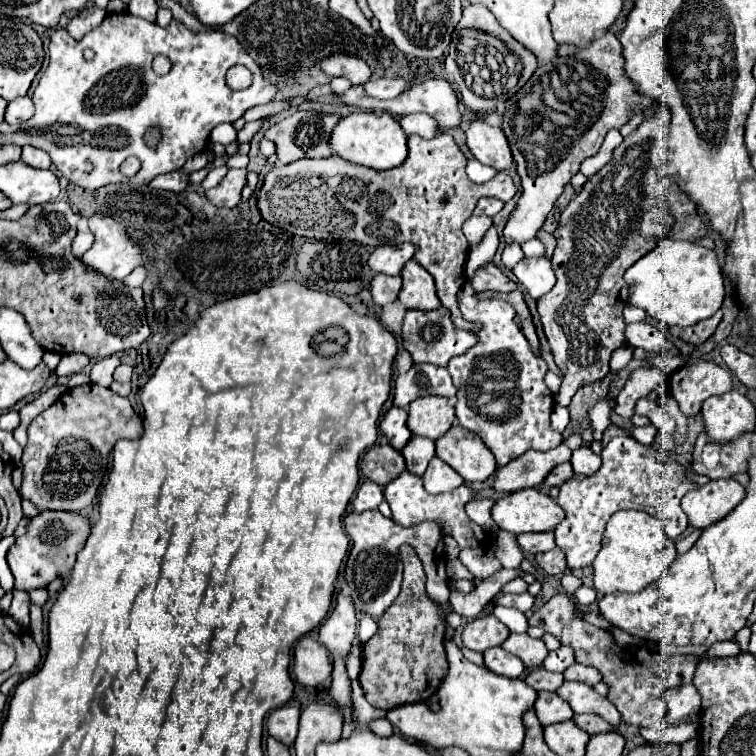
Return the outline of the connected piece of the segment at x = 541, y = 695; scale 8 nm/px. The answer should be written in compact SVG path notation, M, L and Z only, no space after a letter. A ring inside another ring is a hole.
M538 692L534 710L536 710L536 716L538 716L542 726L564 722L564 720L570 720L574 716L574 712L568 706L568 702L564 702L554 692Z

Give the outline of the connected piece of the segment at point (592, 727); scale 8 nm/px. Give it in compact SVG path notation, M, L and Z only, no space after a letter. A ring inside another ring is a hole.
M580 714L580 716L574 716L574 722L586 730L588 734L602 734L602 732L616 732L616 728L612 724L608 724L606 720L602 720L600 716L596 714Z

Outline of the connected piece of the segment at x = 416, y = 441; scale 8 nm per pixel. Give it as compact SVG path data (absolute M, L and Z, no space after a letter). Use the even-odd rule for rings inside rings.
M412 436L402 450L402 456L406 458L406 470L416 476L422 476L434 456L434 442L430 438Z

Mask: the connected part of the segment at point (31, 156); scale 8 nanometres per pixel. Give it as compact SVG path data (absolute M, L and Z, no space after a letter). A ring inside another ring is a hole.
M34 146L22 148L22 160L34 168L50 168L50 156L44 154L44 150L38 150Z

